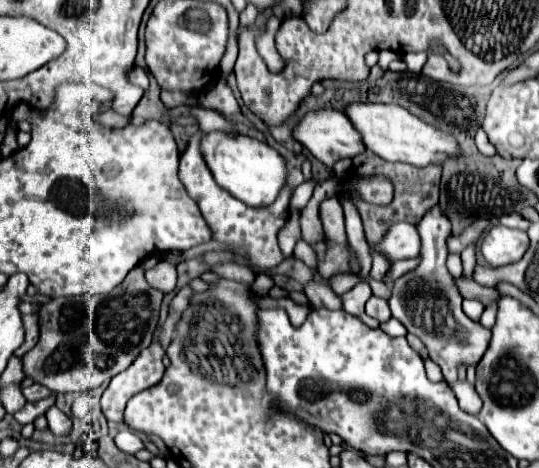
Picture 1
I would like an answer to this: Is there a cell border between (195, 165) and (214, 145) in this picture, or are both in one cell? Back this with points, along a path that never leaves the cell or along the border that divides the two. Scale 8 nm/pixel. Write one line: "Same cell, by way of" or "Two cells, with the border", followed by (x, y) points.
Two cells, with the border (206, 133), (201, 140), (203, 158), (211, 169), (211, 174), (215, 177), (217, 184), (227, 190)

